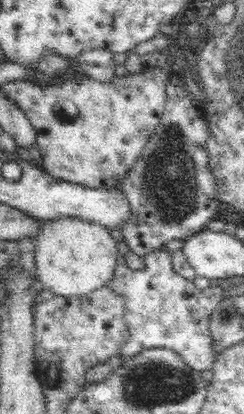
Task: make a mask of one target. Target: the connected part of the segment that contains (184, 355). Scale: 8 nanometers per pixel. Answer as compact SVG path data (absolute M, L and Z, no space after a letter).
M162 246L155 250L150 250L144 256L144 268L142 270L132 270L130 266L117 266L114 276L106 284L106 289L122 299L123 319L126 325L126 336L116 350L116 356L131 358L146 349L167 349L176 352L183 363L188 367L201 372L210 369L218 353L212 352L212 344L208 330L208 317L217 307L222 298L227 295L227 291L222 288L208 286L208 288L196 288L192 280L182 278L172 265L171 253Z

